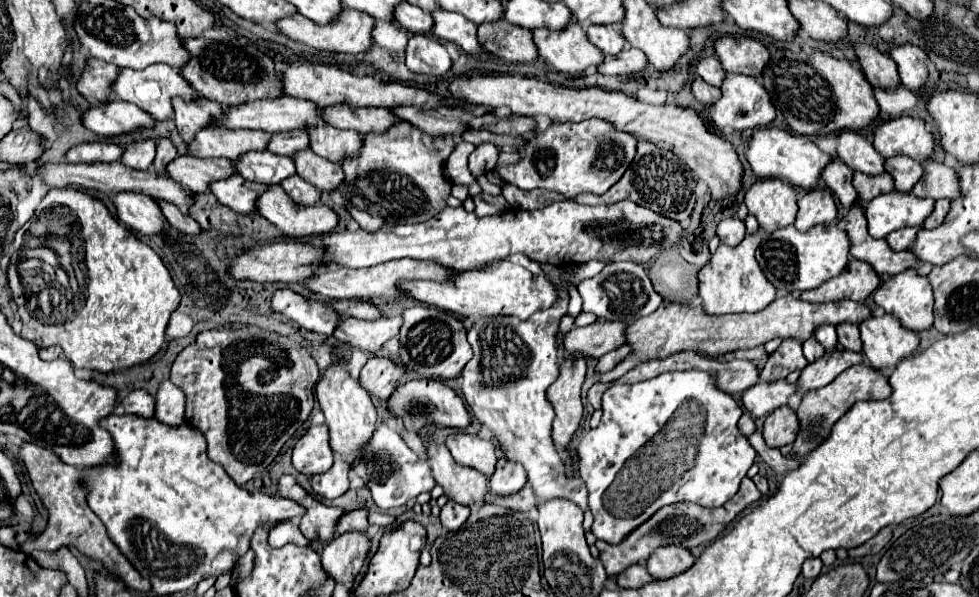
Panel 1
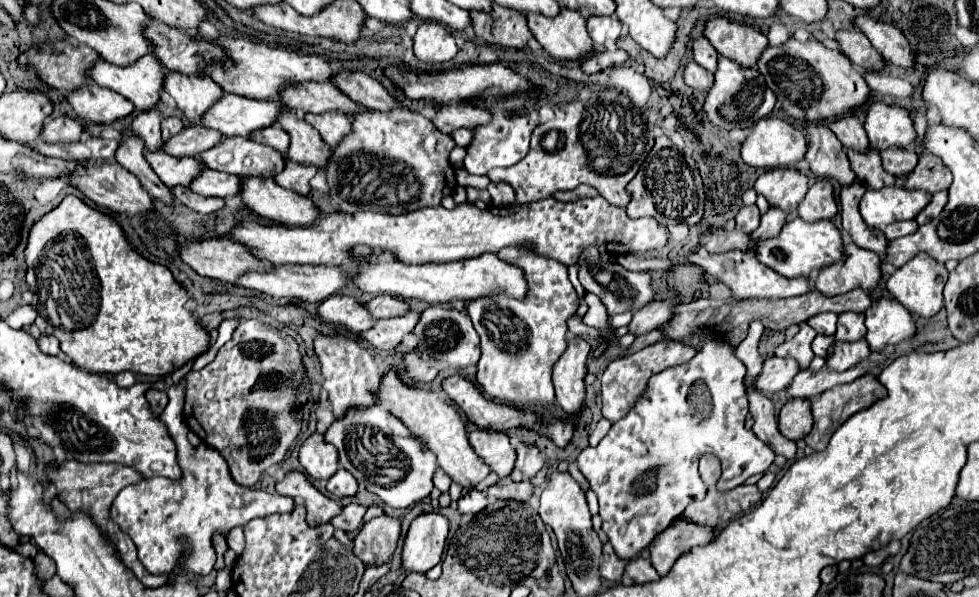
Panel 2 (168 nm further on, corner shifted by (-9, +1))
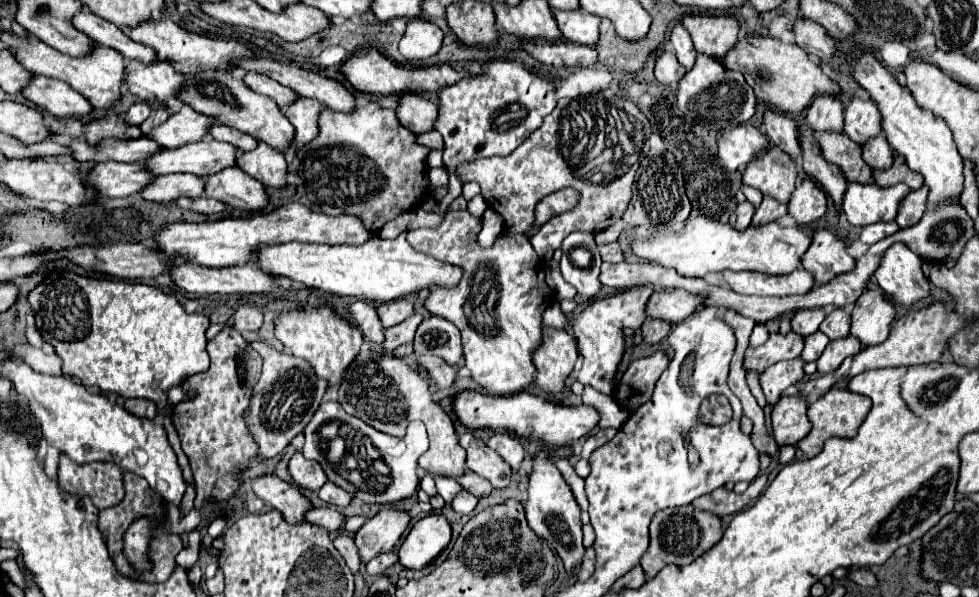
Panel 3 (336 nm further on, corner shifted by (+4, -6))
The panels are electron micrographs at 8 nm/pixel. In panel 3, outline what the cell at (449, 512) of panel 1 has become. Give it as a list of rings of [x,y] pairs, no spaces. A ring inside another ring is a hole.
[[[460,491],[452,501],[452,509],[458,513],[470,513],[470,511],[474,511],[476,505],[478,505],[478,499],[468,491]]]

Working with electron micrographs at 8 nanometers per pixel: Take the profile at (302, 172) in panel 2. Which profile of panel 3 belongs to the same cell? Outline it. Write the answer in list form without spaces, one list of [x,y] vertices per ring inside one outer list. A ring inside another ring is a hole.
[[[258,141],[256,151],[248,153],[238,153],[236,155],[236,165],[258,179],[262,185],[270,187],[284,187],[286,185],[286,159],[284,153],[276,151],[264,141]]]

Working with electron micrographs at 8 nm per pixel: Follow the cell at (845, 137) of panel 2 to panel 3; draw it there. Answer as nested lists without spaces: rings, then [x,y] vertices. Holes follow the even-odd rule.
[[[816,95],[806,111],[806,123],[816,131],[842,131],[844,105],[838,95]]]

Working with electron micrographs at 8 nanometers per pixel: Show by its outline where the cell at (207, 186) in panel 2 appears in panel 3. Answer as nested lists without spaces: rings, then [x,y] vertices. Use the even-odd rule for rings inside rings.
[[[164,175],[154,179],[138,193],[146,201],[168,203],[176,201],[178,197],[202,197],[204,195],[204,181],[196,175]]]

